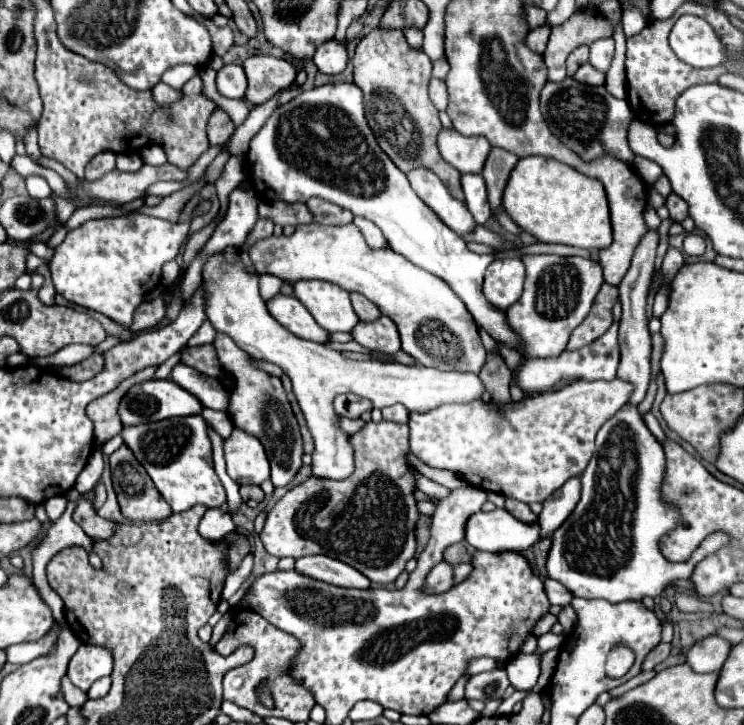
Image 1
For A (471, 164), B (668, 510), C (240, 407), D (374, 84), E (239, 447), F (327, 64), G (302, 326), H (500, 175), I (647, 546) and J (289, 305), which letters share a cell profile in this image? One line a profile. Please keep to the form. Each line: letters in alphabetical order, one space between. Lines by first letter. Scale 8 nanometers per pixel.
A
B I
C
D
E
F
G J
H

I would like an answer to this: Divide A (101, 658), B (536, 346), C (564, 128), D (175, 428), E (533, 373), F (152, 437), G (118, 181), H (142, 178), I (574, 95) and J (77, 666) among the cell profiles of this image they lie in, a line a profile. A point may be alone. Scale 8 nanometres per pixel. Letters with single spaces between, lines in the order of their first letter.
A J
B
C I
D F
E
G H

